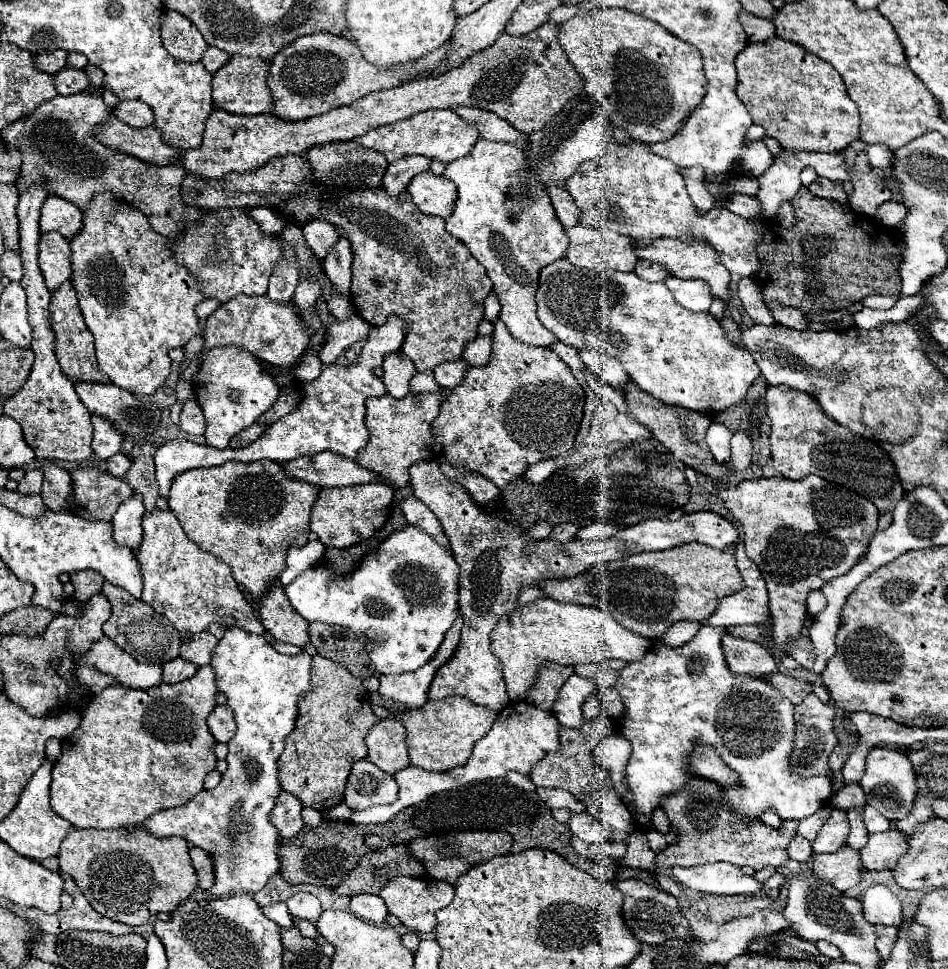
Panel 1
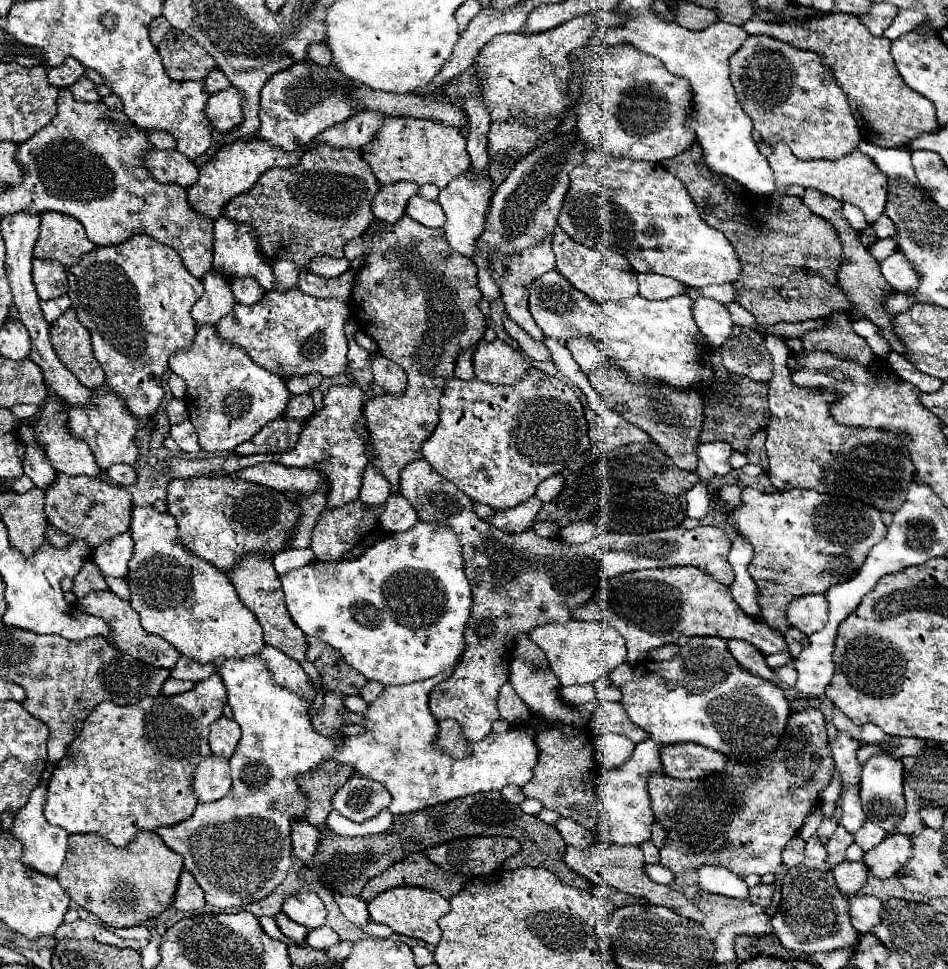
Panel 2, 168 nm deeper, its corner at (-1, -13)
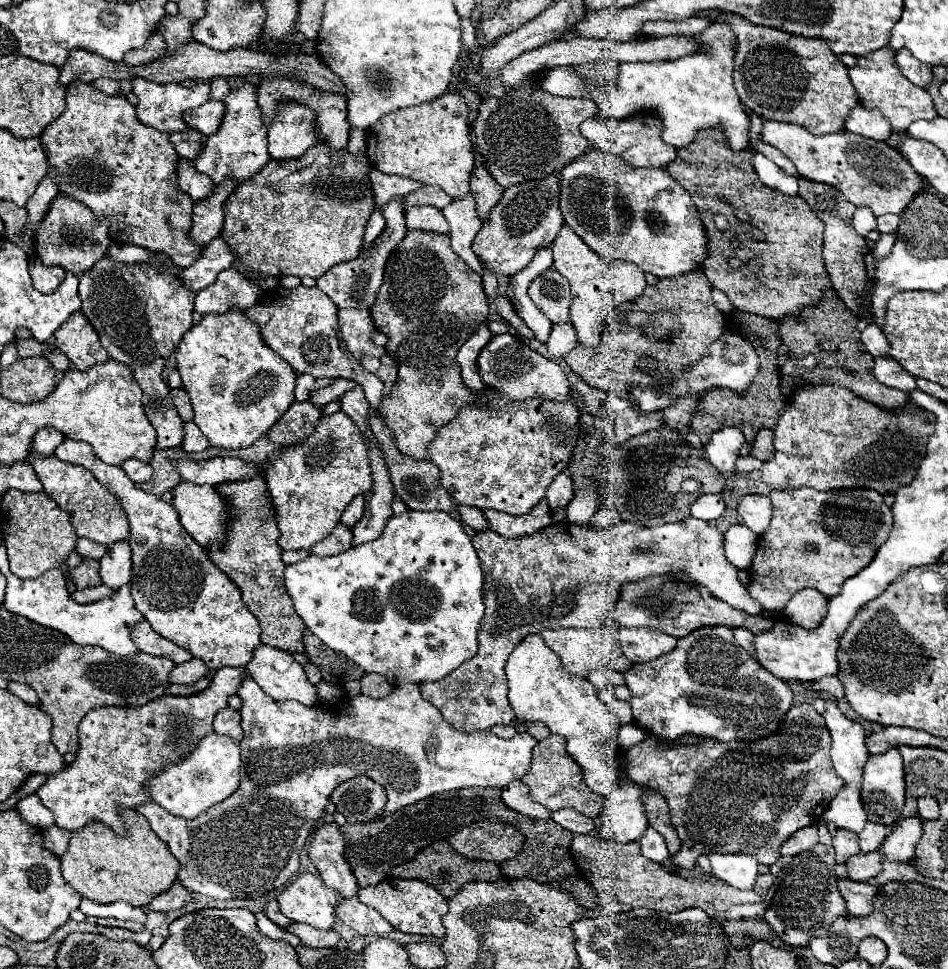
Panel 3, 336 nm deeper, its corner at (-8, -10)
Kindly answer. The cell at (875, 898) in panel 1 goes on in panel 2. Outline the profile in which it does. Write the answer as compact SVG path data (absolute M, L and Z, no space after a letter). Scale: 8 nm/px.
M849 896L849 916L851 924L857 928L857 932L865 934L871 932L871 928L879 922L881 914L881 900L875 896Z

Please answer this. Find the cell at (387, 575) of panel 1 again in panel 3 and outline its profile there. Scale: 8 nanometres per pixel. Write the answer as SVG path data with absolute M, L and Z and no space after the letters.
M408 511L406 515L394 515L390 517L382 537L350 547L348 551L334 555L334 557L316 557L310 555L308 559L288 565L286 573L284 573L284 585L292 597L294 609L296 613L302 617L302 621L306 623L306 627L322 641L326 643L330 649L350 657L354 663L358 663L366 673L380 673L386 677L386 681L390 685L402 685L402 683L424 683L424 681L440 681L446 675L450 675L456 667L460 667L462 663L466 663L470 657L476 655L478 651L478 641L476 641L476 633L480 627L480 619L484 615L484 601L482 601L482 569L480 569L480 559L472 547L470 537L466 535L464 527L460 521L456 521L454 517L450 517L448 513L442 511L428 511L428 513L420 513L420 511Z

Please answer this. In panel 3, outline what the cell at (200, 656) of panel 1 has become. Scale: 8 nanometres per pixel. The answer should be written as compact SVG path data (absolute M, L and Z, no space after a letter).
M194 657L194 659L174 667L174 671L170 673L170 683L186 683L186 685L190 685L190 683L206 677L208 671L210 669L206 667L206 663L202 659Z

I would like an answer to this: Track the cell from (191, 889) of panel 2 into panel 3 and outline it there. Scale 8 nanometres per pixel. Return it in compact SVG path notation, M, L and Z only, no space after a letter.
M174 881L174 885L166 893L162 893L150 901L148 909L168 913L172 909L180 909L180 907L188 905L190 901L192 901L192 893L180 881Z

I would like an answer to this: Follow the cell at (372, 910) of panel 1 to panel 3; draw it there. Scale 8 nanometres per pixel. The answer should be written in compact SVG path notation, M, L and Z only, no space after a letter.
M324 823L312 833L312 843L308 849L310 861L318 867L320 877L326 887L342 895L342 899L358 897L358 883L344 859L346 841L340 835L336 823Z

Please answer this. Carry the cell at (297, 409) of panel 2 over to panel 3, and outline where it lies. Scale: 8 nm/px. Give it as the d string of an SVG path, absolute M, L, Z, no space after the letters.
M336 379L332 385L328 385L328 387L322 387L322 389L318 389L318 391L312 391L310 393L310 403L312 405L316 405L316 407L324 407L326 403L330 403L330 401L338 401L348 389L352 389L356 383L354 381L350 381L350 379Z

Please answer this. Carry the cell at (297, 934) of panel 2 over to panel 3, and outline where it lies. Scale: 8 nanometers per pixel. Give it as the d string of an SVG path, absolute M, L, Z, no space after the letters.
M270 899L268 901L268 905L266 905L266 909L264 909L264 913L268 915L268 919L272 919L278 927L282 927L282 929L286 929L288 925L292 925L292 921L280 911L280 907L278 907L278 901L276 899Z

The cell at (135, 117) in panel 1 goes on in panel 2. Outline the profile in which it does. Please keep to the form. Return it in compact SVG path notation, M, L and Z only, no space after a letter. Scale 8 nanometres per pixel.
M149 130L147 136L149 136L153 148L157 148L157 150L171 150L171 148L175 148L175 138L169 132L165 132L165 130L161 130L161 132L159 130Z

